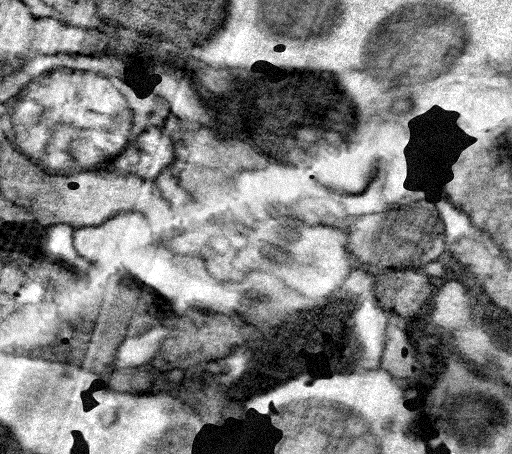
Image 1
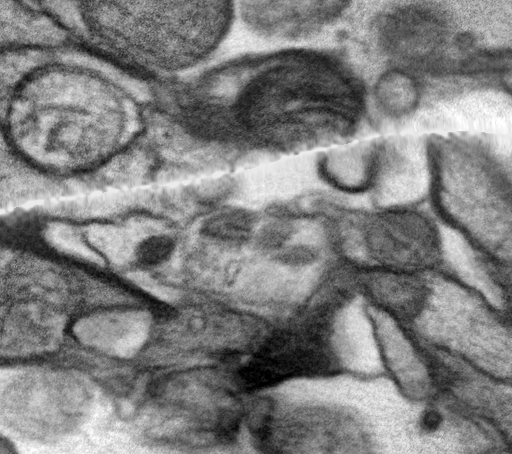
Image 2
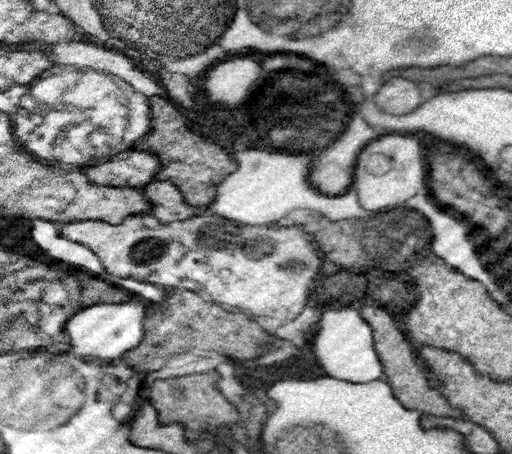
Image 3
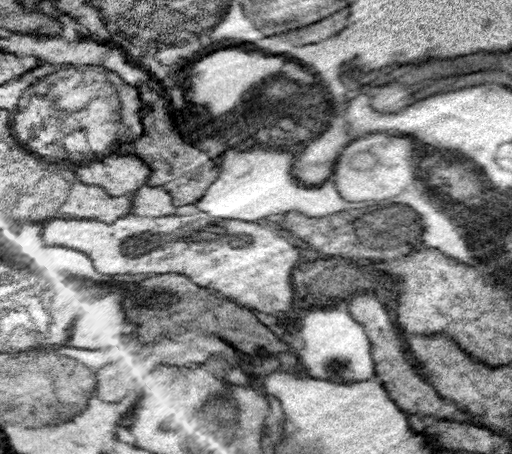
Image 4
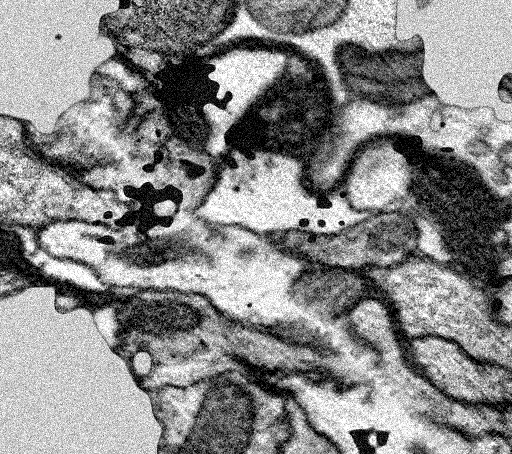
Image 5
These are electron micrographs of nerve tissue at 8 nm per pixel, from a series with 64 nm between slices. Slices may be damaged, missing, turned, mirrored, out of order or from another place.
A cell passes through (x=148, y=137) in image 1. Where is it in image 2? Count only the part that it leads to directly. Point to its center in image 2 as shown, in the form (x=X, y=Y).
(x=136, y=164)

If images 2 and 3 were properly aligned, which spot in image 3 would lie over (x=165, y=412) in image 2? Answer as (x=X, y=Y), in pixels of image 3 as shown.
(x=162, y=418)

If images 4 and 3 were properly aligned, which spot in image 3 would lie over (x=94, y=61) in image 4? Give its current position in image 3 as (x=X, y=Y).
(x=97, y=67)

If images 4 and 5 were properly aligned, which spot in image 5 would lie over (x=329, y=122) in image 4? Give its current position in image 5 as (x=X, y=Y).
(x=337, y=122)

